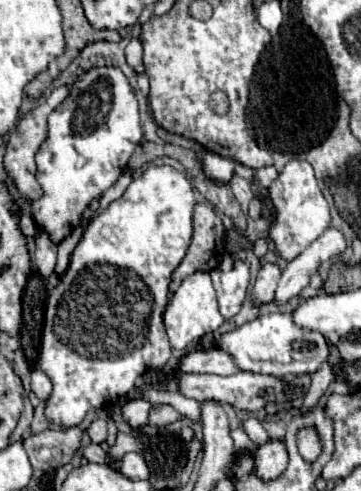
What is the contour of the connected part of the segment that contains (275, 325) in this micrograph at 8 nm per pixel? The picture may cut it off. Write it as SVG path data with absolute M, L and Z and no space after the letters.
M266 313L260 315L254 321L244 323L242 327L234 327L232 331L226 331L216 341L218 349L224 353L230 353L234 357L234 363L240 371L250 373L262 373L262 375L300 375L300 373L314 373L322 361L328 359L328 343L320 333L298 329L294 325L294 319L290 313Z

